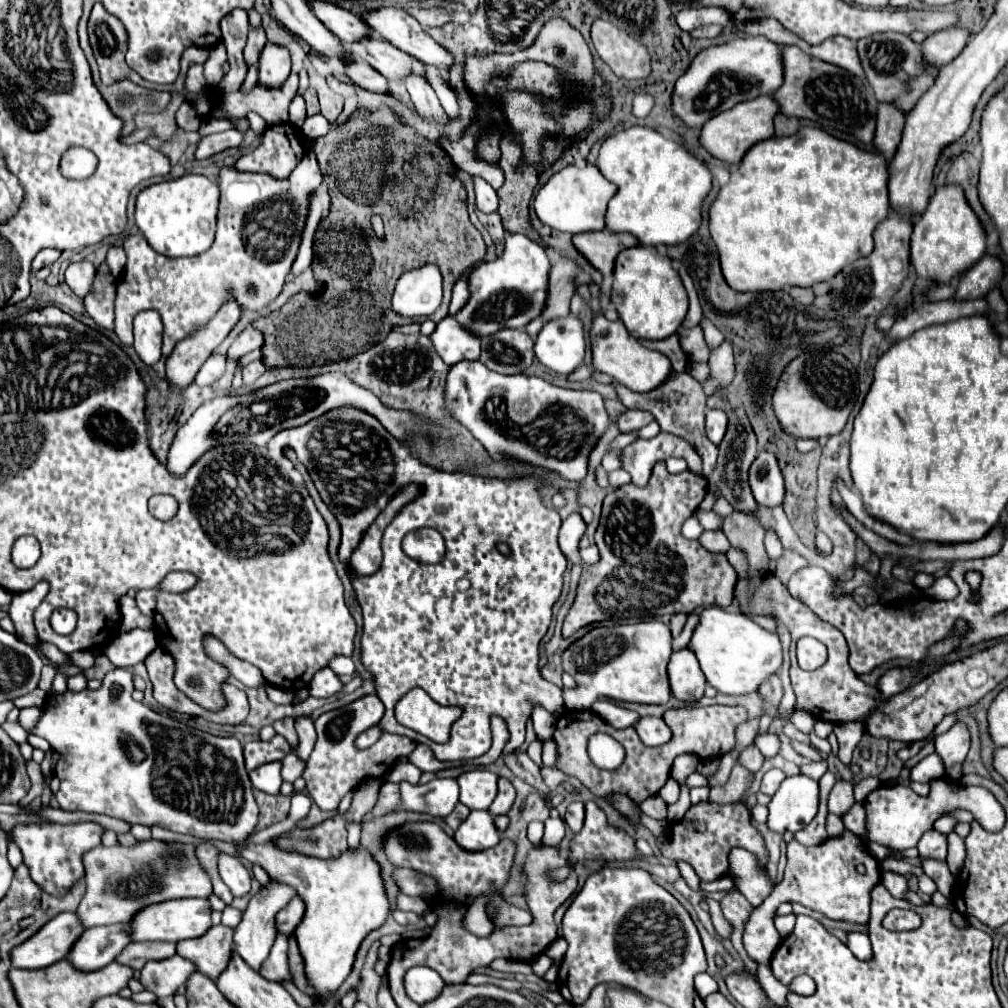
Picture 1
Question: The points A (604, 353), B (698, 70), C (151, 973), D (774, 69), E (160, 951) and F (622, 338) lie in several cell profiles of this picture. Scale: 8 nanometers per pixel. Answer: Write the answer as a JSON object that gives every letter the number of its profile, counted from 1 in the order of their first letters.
{"A":1,"B":2,"C":3,"D":2,"E":4,"F":1}

